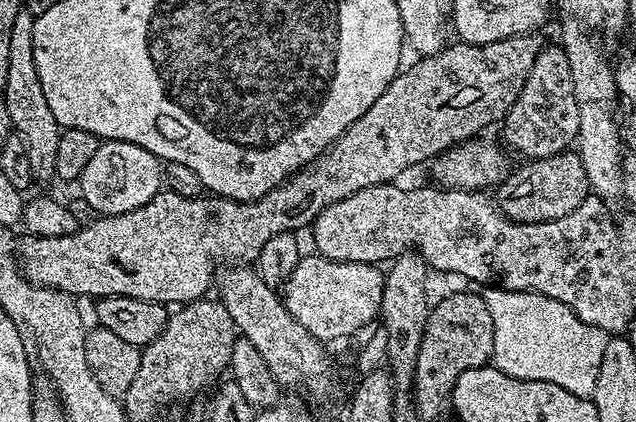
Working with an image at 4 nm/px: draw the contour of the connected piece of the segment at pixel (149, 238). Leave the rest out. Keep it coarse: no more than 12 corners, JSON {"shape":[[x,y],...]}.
{"shape":[[545,41],[448,44],[256,201],[160,191],[19,270],[206,298],[224,263],[502,123]]}

